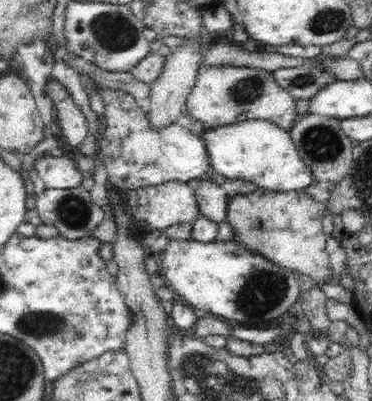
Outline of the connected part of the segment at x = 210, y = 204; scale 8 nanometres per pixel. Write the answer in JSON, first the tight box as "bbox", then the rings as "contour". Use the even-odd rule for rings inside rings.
{"bbox":[195,176,229,224],"contour":[[[209,176],[202,178],[195,190],[199,213],[217,224],[226,219],[226,205],[229,195],[219,184],[211,182]]]}

